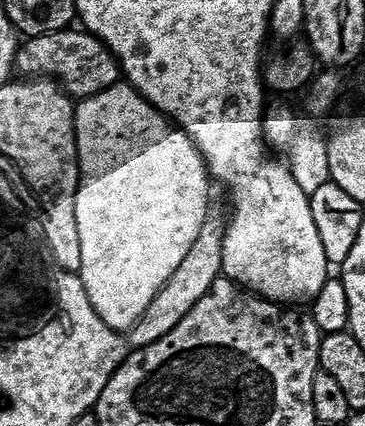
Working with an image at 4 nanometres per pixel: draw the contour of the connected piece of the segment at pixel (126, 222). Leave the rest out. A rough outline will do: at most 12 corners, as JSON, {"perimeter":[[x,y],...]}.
{"perimeter":[[134,86],[76,110],[94,311],[127,331],[198,239],[204,156]]}

